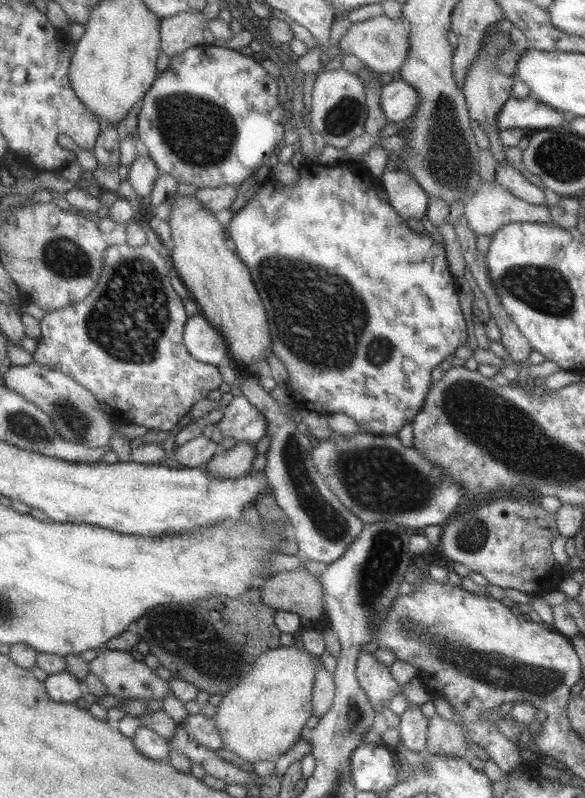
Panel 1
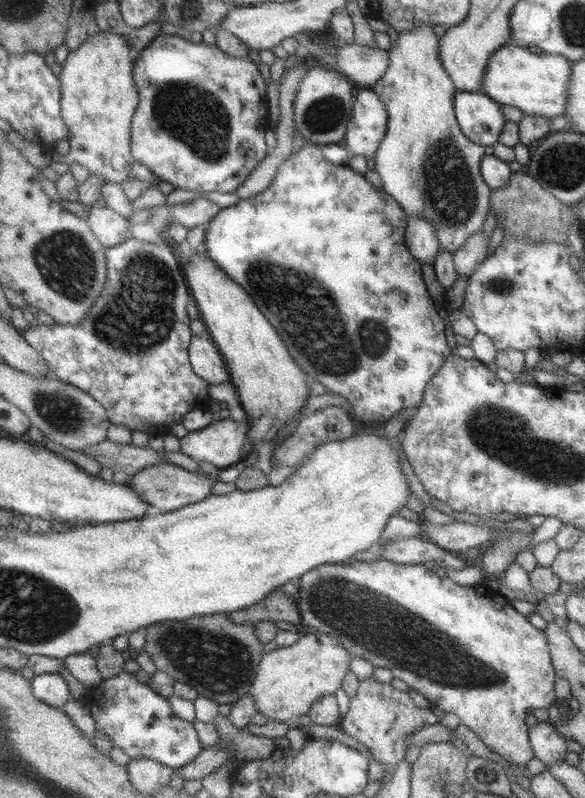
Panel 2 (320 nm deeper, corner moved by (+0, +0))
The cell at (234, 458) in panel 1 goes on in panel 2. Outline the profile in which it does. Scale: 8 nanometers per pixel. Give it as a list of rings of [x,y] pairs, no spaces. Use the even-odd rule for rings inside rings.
[[[166,462],[155,463],[142,469],[137,474],[133,474],[126,484],[141,500],[159,508],[161,513],[177,510],[182,506],[203,500],[203,497],[210,493],[212,483],[217,481],[217,476],[209,476],[203,472],[200,474],[187,472],[179,466]]]

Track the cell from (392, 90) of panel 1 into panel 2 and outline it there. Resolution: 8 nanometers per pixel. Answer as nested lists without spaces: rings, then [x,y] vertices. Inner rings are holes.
[[[359,87],[352,102],[350,122],[347,123],[345,136],[340,144],[348,148],[352,156],[364,156],[367,159],[373,157],[385,135],[387,119],[387,113],[380,98],[377,98],[370,88]]]

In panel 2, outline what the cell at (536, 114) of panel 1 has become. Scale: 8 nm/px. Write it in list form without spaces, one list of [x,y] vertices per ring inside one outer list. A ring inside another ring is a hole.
[[[455,91],[453,112],[465,138],[482,147],[497,142],[502,126],[507,122],[492,98],[481,92]]]

